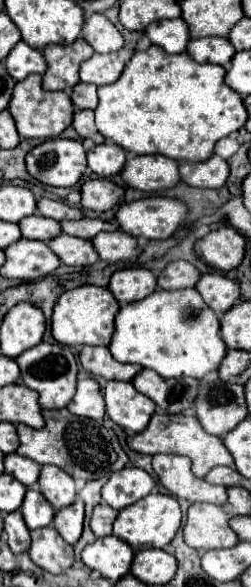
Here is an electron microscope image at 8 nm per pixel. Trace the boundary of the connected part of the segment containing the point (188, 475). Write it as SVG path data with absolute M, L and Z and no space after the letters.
M154 455L152 467L162 481L162 485L176 497L182 497L190 503L226 503L226 487L212 485L204 479L194 477L190 471L192 461L182 455Z

